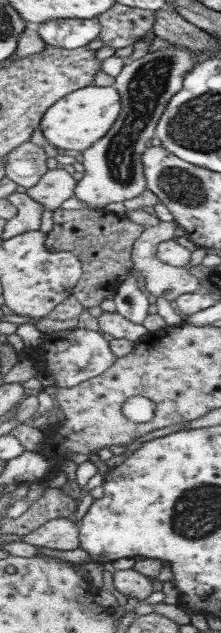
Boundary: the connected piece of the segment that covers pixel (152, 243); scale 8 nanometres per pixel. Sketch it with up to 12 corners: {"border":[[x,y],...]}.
{"border":[[174,221],[147,226],[133,245],[133,268],[145,292],[174,300],[201,289],[191,265],[157,257],[174,239]]}

